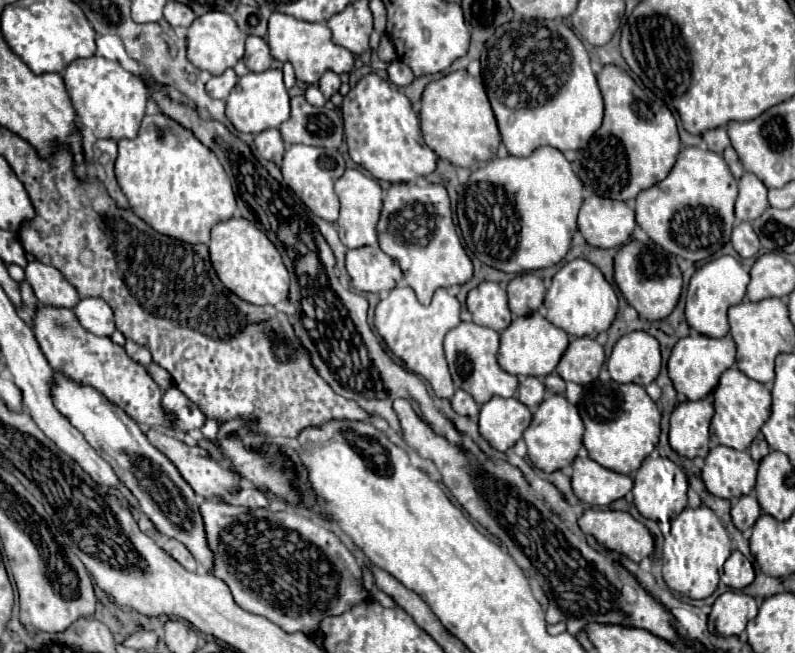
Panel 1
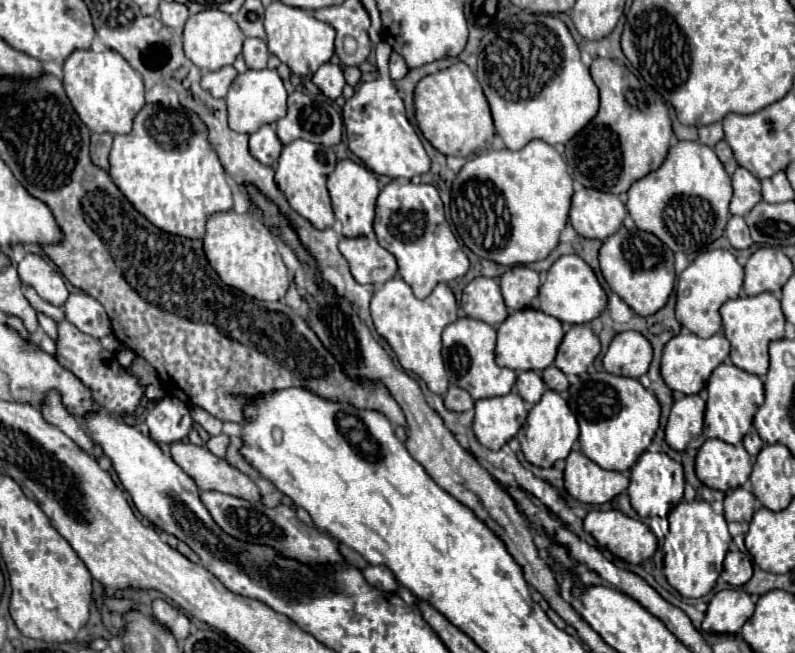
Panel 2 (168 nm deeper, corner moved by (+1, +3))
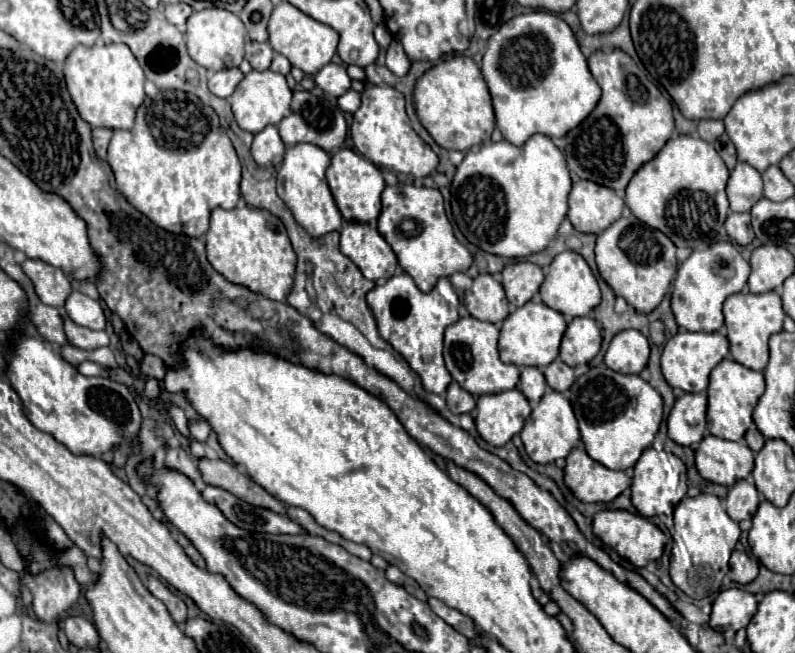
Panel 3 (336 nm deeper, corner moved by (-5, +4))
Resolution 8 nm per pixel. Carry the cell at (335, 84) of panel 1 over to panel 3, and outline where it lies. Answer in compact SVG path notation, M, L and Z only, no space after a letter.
M334 63L324 65L324 67L316 73L314 81L316 81L316 85L318 85L324 93L328 93L328 95L332 95L332 97L340 97L340 95L344 95L344 93L350 89L350 77L348 77L348 73L346 73L346 67L334 65Z

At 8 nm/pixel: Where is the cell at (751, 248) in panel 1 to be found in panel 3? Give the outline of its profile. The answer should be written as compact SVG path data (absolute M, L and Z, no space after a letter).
M730 213L726 219L728 237L738 245L748 245L754 239L754 231L750 227L750 213Z

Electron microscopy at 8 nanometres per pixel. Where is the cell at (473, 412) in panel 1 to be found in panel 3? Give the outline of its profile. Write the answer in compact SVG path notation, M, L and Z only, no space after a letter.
M452 381L448 385L448 393L446 393L446 403L448 403L448 409L456 415L462 415L462 413L470 413L474 407L476 407L476 399L464 391L456 381Z

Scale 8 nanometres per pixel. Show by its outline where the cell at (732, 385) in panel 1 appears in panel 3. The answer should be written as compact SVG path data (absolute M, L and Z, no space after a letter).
M724 359L710 373L708 387L708 431L714 437L728 441L742 441L744 433L752 425L752 411L764 393L764 375L760 371L748 369L734 359Z

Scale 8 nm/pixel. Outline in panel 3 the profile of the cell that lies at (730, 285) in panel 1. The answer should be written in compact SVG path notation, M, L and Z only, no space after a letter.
M713 242L702 251L694 250L694 253L678 267L676 273L676 281L674 281L674 291L672 291L672 311L676 317L676 323L688 331L706 331L706 333L714 333L724 325L724 317L722 317L722 303L734 295L740 293L746 287L750 275L750 265L747 260L742 257L741 252L730 242Z

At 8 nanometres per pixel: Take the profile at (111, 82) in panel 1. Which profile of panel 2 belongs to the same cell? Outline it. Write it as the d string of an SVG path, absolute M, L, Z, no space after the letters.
M74 50L64 62L62 82L76 114L90 132L126 134L132 128L134 116L144 106L142 76L116 50L100 54L92 50Z

